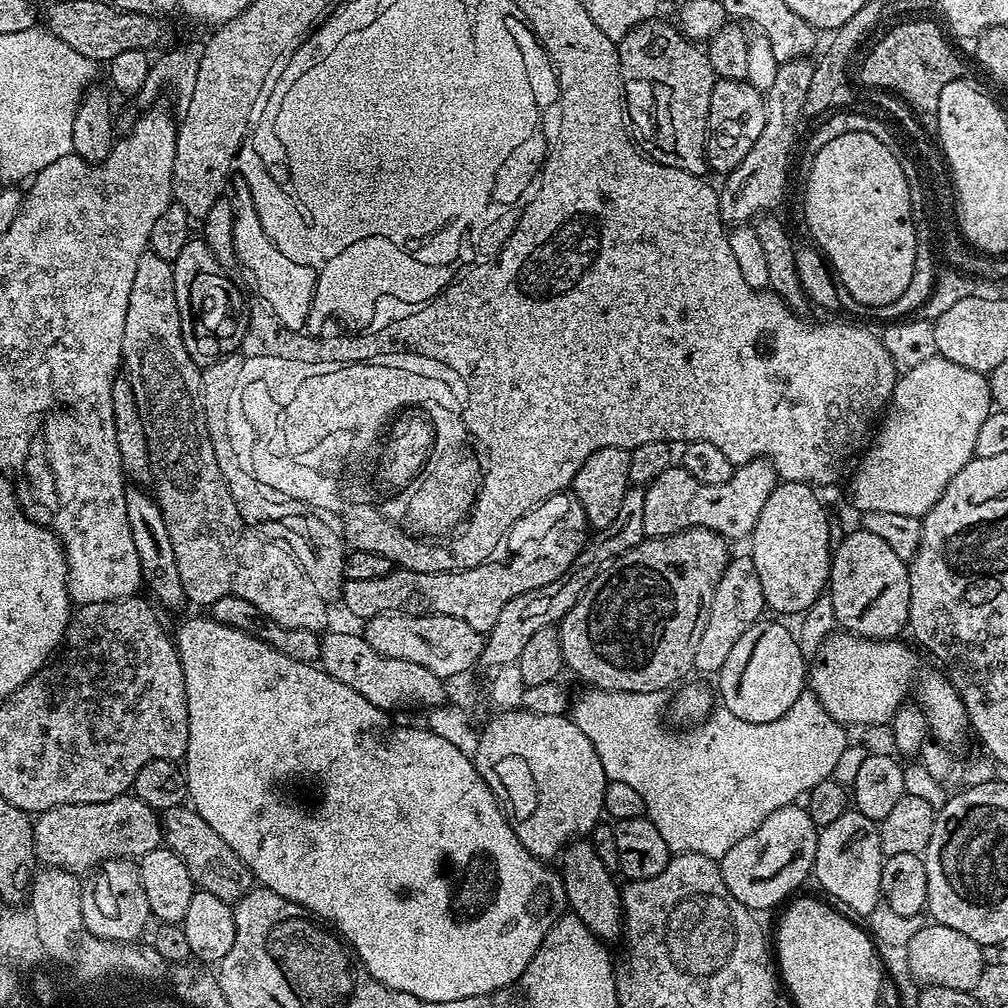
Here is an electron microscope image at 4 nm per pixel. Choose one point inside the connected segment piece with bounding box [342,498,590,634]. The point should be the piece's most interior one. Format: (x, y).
(477, 595)

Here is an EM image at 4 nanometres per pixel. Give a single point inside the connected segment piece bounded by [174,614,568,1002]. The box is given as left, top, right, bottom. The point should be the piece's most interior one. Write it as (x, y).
(409, 855)

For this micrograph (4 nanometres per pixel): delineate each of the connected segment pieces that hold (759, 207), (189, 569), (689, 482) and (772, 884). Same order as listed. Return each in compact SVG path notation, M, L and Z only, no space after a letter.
M807 59L793 60L790 64L781 64L772 76L772 85L764 92L766 106L766 126L758 134L758 142L738 162L734 171L723 177L724 185L719 185L720 216L725 225L735 226L755 221L761 214L768 214L784 196L788 188L788 167L792 164L792 147L796 144L796 127L800 119L805 119L804 107L813 65Z
M146 251L142 258L138 258L138 271L134 273L134 286L130 289L130 306L126 306L126 330L122 330L122 372L128 377L130 386L134 390L134 402L138 402L138 411L142 414L142 423L146 425L146 442L150 442L150 466L152 467L151 487L156 488L154 499L156 505L162 510L162 518L166 518L166 530L170 530L170 543L174 546L174 562L178 562L178 574L182 577L182 590L189 601L196 604L210 606L218 602L218 598L237 596L246 598L250 606L258 606L258 610L266 618L278 622L278 626L286 626L294 630L310 630L317 634L323 633L329 627L328 608L329 601L314 590L314 582L306 578L306 574L300 568L300 563L292 557L292 553L283 544L270 539L265 539L260 533L255 532L249 524L244 523L242 514L238 514L238 506L234 506L234 498L230 498L230 490L222 478L222 470L218 470L218 458L214 458L214 441L206 430L206 414L204 413L204 398L206 389L202 386L200 373L201 365L190 358L186 350L186 342L182 342L182 322L178 314L178 298L174 298L174 274L169 261L158 258L158 254Z
M767 458L751 460L739 465L733 471L730 482L721 482L719 486L706 486L706 482L698 482L682 466L668 467L644 488L645 505L643 507L643 525L645 537L673 536L691 528L705 528L716 532L729 542L751 537L754 526L758 522L758 514L762 514L762 506L766 506L766 498L774 491L778 483L776 471Z
M794 803L782 806L782 810L774 810L774 814L770 814L770 818L754 830L754 834L746 834L742 842L730 846L730 850L720 857L718 863L726 890L730 890L742 906L757 914L763 914L775 904L783 905L789 897L801 891L799 888L807 876L809 879L816 863L819 837L820 833L807 807Z

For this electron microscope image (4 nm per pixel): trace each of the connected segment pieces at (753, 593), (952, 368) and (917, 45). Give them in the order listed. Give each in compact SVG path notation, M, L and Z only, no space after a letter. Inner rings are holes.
M733 555L710 602L706 630L702 630L702 639L699 640L698 650L694 654L695 671L719 673L720 667L726 662L726 657L730 655L730 650L736 645L738 638L742 638L742 634L746 634L746 630L750 630L750 626L754 626L765 612L762 582L758 582L758 574L754 570L751 555Z
M938 355L926 358L926 362L914 366L914 370L899 373L892 398L886 405L886 411L866 451L859 457L860 465L858 460L856 473L848 484L848 496L857 508L857 513L885 512L923 518L938 502L938 498L942 498L946 486L950 486L958 470L962 470L962 466L966 466L976 456L976 439L989 411L987 375L966 370Z
M912 18L909 24L896 24L892 36L884 41L884 44L876 46L874 44L868 48L868 57L859 65L859 83L865 88L876 88L875 90L883 90L885 93L893 93L917 113L928 112L935 114L938 110L938 97L942 95L942 90L950 82L961 79L965 75L964 68L960 65L960 60L956 57L954 49L948 45L949 37L946 35L945 29L935 24L932 20L916 20L920 18Z

